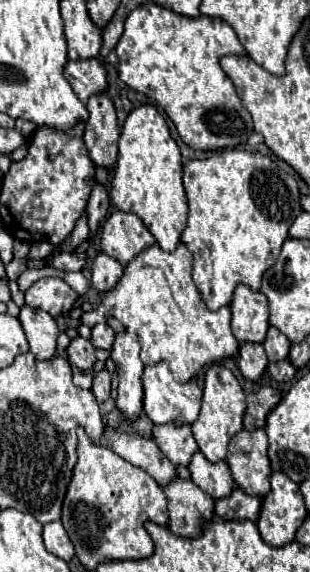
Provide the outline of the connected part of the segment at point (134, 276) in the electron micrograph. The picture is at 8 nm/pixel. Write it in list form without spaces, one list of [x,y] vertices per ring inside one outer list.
[[[157,244],[149,246],[147,250],[143,250],[139,256],[135,256],[125,266],[125,274],[119,280],[119,284],[103,296],[103,300],[97,308],[84,312],[80,321],[93,328],[95,324],[105,322],[109,316],[115,316],[129,332],[133,332],[137,336],[137,342],[141,344],[141,360],[147,366],[165,362],[169,366],[169,370],[173,372],[173,376],[177,378],[177,382],[187,384],[189,380],[197,378],[197,374],[207,364],[221,362],[225,358],[235,358],[239,354],[239,342],[235,340],[235,336],[231,336],[229,306],[223,306],[223,310],[211,312],[205,306],[205,302],[201,300],[197,286],[193,284],[191,270],[193,270],[193,258],[191,258],[191,252],[185,248],[185,244],[179,244],[175,254],[161,250]]]

